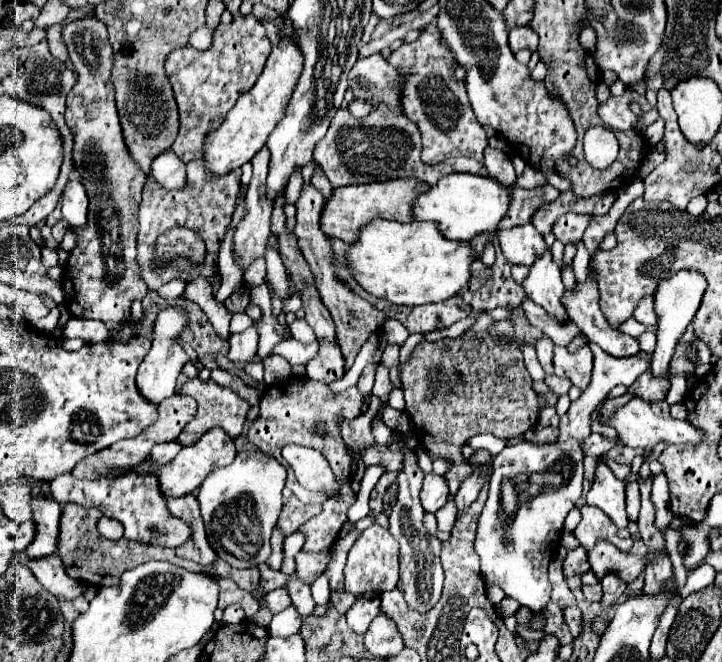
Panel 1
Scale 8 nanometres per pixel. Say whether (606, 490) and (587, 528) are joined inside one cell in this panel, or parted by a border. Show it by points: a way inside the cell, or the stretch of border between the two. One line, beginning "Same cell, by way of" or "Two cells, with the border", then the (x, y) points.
Two cells, with the border (587, 504), (599, 507), (610, 517), (614, 525), (619, 526), (620, 529), (628, 528)

